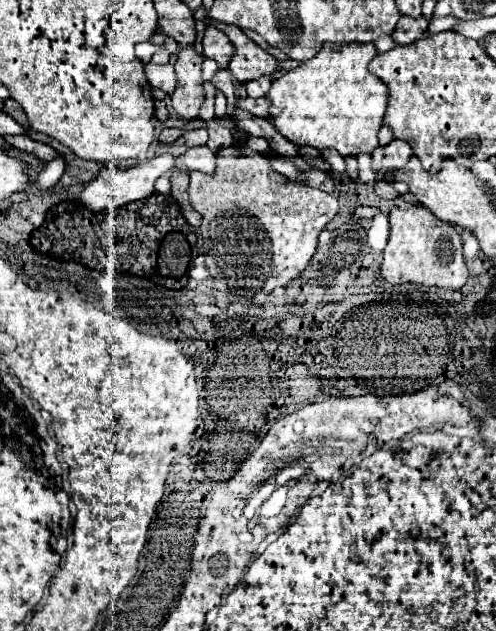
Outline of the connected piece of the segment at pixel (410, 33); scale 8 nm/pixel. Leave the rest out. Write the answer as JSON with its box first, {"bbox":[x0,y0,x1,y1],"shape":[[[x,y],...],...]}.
{"bbox":[391,17,429,45],"shape":[[[401,17],[399,19],[399,25],[395,25],[395,33],[391,35],[391,39],[397,43],[397,45],[409,45],[409,43],[415,43],[423,37],[425,29],[427,29],[429,21],[425,17],[419,17],[419,19],[411,19],[411,17]]]}

